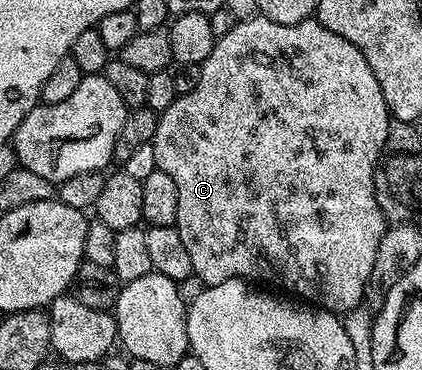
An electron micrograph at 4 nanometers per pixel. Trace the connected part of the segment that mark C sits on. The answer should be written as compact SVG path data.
M258 16L237 21L227 36L218 38L215 48L211 48L211 56L207 56L200 68L195 92L178 94L171 108L160 111L152 141L157 169L167 172L167 176L175 180L175 188L179 192L176 228L187 253L191 255L196 281L201 281L202 287L223 284L232 278L253 284L270 282L273 285L270 287L280 288L298 299L320 306L322 310L332 310L338 316L344 316L349 310L362 305L365 289L371 280L371 268L375 268L375 252L379 252L379 240L383 240L387 229L386 216L379 208L373 189L377 163L385 151L391 125L387 100L383 100L379 80L375 80L375 72L371 72L371 64L367 64L363 52L359 52L351 40L343 40L343 36L331 32L331 28L322 22L306 20L299 24L279 24Z

